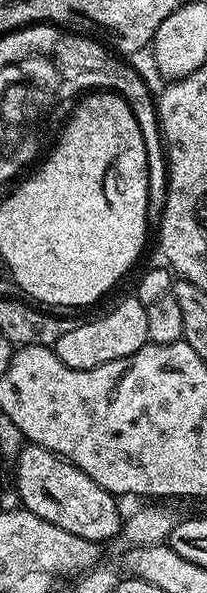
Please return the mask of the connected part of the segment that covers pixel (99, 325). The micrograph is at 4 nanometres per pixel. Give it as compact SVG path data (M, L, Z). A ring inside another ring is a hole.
M130 298L120 301L111 312L106 312L87 324L75 323L73 330L64 334L64 338L56 341L52 347L64 366L72 366L72 370L92 370L104 362L136 354L136 350L147 343L148 318L144 315L144 306L140 306L138 299Z

